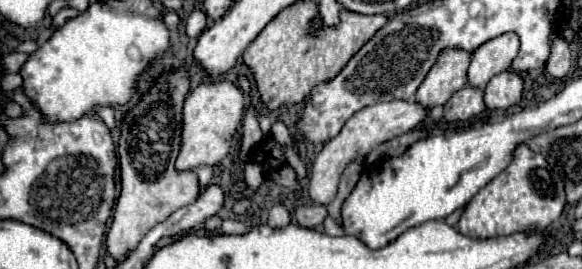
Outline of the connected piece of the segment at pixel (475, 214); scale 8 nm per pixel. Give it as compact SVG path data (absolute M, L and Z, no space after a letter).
M518 146L512 164L506 168L506 174L498 174L468 202L458 222L458 230L470 238L496 238L516 232L546 232L546 228L550 228L552 222L562 214L564 204L564 182L550 168L546 158L538 152L532 152L528 146Z

